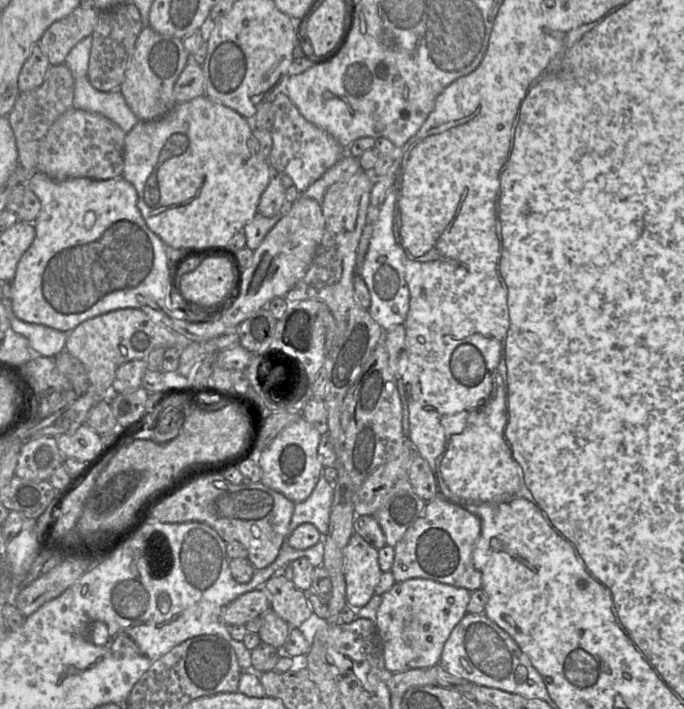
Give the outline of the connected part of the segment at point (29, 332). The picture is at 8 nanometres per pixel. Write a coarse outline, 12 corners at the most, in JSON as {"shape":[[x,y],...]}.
{"shape":[[1,301],[12,329],[28,340],[34,355],[55,357],[69,332],[26,323],[11,301]]}

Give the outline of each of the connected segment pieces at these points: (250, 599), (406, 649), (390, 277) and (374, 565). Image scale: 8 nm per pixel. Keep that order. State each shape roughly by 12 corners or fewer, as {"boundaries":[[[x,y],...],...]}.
{"boundaries":[[[256,588],[224,606],[221,621],[245,625],[270,609]],[[394,583],[375,624],[385,667],[439,664],[471,592]],[[395,194],[380,206],[361,269],[383,331],[410,306],[405,253],[393,232]],[[356,533],[344,549],[350,607],[365,606],[382,573],[378,550]]]}

